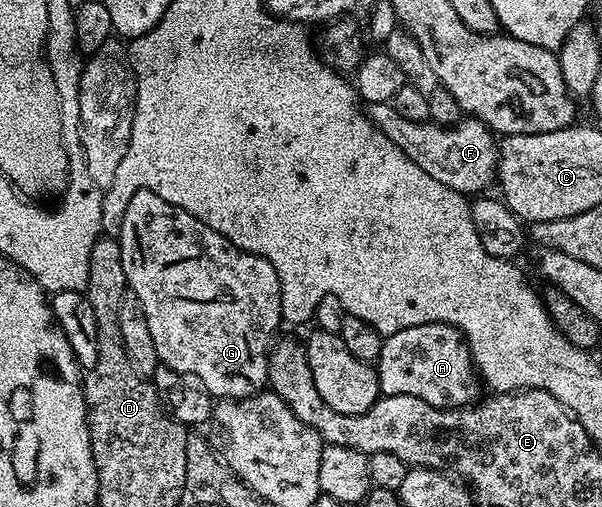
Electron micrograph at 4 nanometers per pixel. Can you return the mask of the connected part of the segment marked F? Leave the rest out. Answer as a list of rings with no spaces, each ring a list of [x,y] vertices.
[[[390,101],[368,105],[365,113],[382,134],[389,136],[389,140],[393,140],[393,144],[397,144],[413,164],[417,164],[417,168],[425,168],[425,172],[429,172],[433,180],[441,180],[445,188],[453,188],[464,196],[475,196],[486,191],[483,189],[490,182],[496,181],[499,162],[497,138],[479,119],[467,116],[448,127],[430,120],[410,122],[397,113]]]

